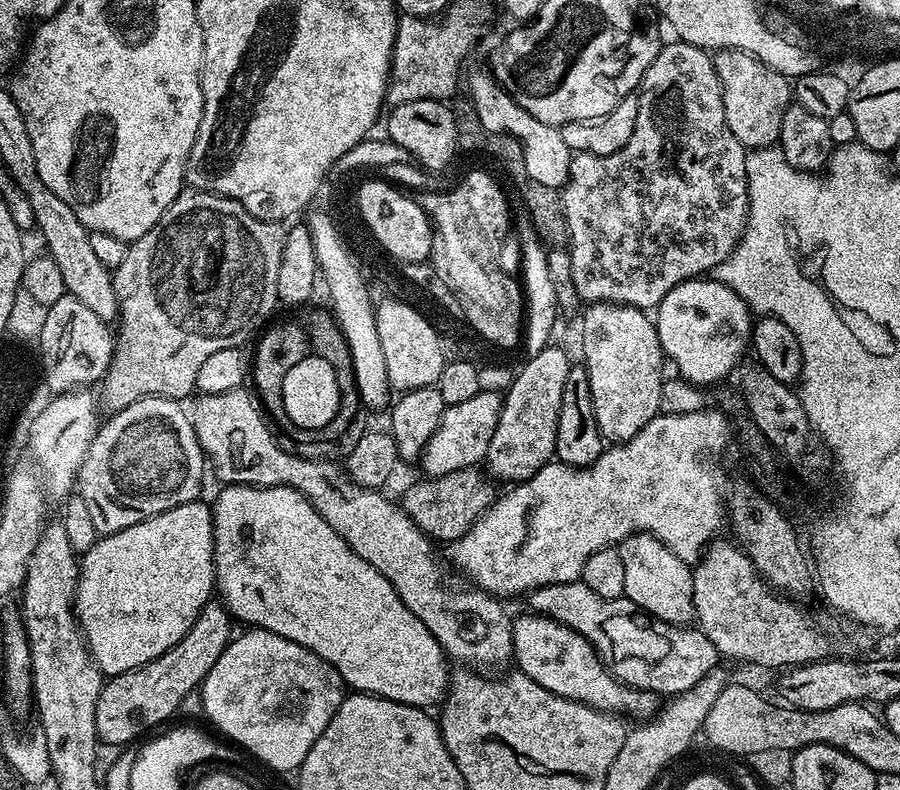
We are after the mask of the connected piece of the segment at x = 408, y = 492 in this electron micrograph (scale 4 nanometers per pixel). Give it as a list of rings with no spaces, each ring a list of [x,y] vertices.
[[[479,467],[454,470],[445,476],[420,478],[417,484],[405,490],[402,507],[405,514],[433,541],[451,542],[462,538],[462,534],[466,534],[480,515],[491,507],[498,495],[491,483],[493,481]]]

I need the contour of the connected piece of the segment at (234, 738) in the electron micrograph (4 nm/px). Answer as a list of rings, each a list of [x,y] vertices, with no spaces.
[[[252,628],[251,630],[244,630],[241,636],[239,633],[228,643],[226,650],[222,650],[218,662],[214,662],[210,674],[206,674],[206,678],[198,691],[204,707],[203,715],[221,732],[216,731],[221,737],[227,738],[233,745],[239,746],[238,744],[241,744],[250,755],[257,756],[266,767],[273,768],[276,772],[295,773],[299,769],[300,763],[306,758],[306,754],[310,754],[310,746],[314,746],[314,742],[318,742],[324,725],[330,722],[330,718],[334,718],[338,706],[342,706],[346,695],[346,685],[344,679],[338,674],[338,670],[334,670],[334,666],[330,666],[330,662],[318,658],[318,654],[306,650],[306,646],[298,646],[298,642],[290,642],[290,638],[282,638],[265,628]]]

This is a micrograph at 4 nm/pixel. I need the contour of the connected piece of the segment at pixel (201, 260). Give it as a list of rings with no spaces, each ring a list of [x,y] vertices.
[[[185,187],[180,197],[167,208],[162,218],[142,238],[131,241],[128,244],[126,254],[120,264],[115,265],[112,272],[112,281],[116,297],[120,303],[120,315],[118,325],[120,332],[115,333],[114,347],[112,349],[112,361],[108,366],[102,383],[99,385],[98,404],[105,413],[120,412],[126,406],[138,402],[147,396],[164,396],[167,400],[183,401],[184,396],[193,395],[196,392],[196,379],[202,362],[210,358],[210,354],[218,354],[218,350],[227,348],[240,348],[248,339],[255,337],[273,319],[272,311],[278,308],[278,266],[282,262],[282,246],[284,245],[285,229],[279,223],[271,220],[261,220],[255,211],[247,212],[245,205],[238,200],[231,200],[228,196],[215,196],[213,192],[202,192],[198,188]]]

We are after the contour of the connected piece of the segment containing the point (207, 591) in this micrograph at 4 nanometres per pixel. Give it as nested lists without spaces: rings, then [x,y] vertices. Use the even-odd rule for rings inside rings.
[[[200,498],[191,500],[126,530],[107,533],[79,557],[80,580],[76,584],[74,611],[88,651],[105,677],[140,668],[166,654],[166,650],[174,647],[192,629],[204,607],[213,599],[216,586],[212,557],[214,526],[212,509],[202,501]]]

